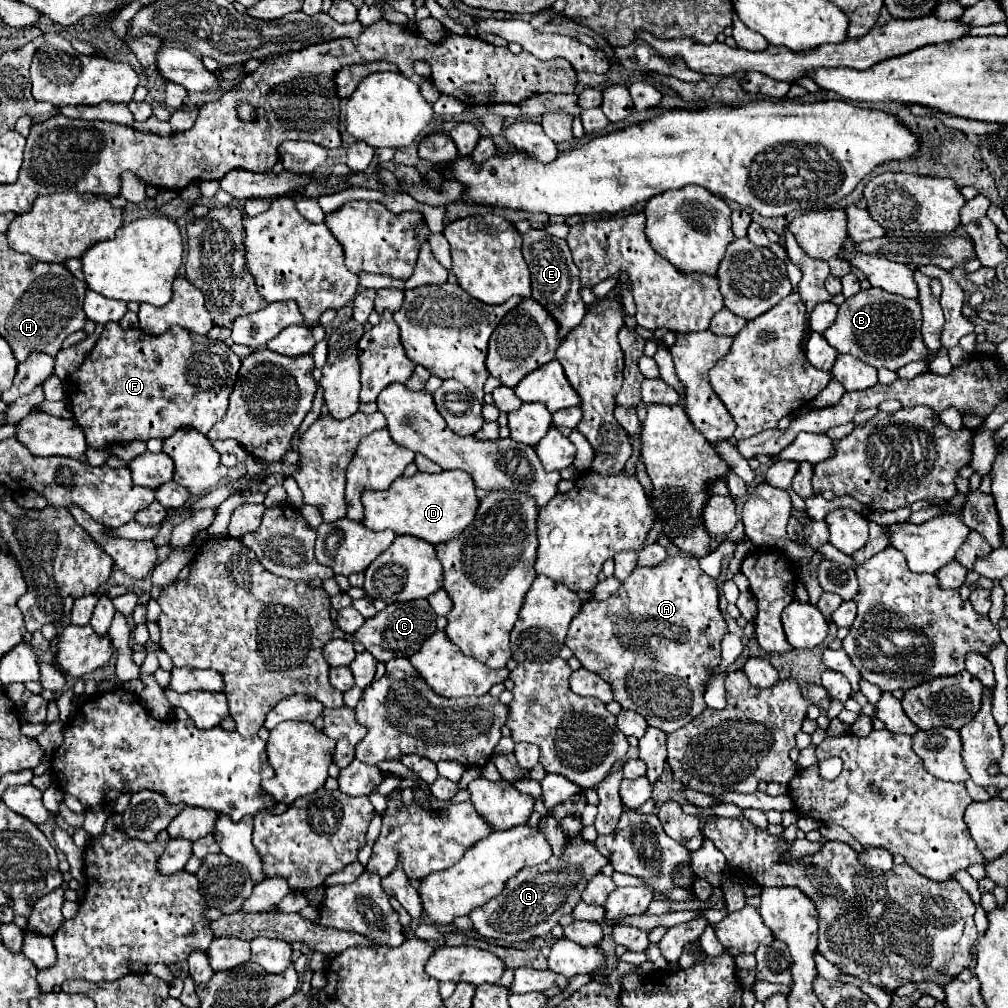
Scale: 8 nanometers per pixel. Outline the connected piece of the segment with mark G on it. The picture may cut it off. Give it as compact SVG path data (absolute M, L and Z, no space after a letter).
M581 832L565 838L563 856L551 856L547 862L537 868L523 868L515 880L509 880L507 890L501 896L493 898L489 904L473 910L469 918L473 920L475 930L483 938L505 940L507 944L531 940L545 936L559 922L563 914L569 914L575 904L581 900L581 892L587 882L609 864L609 858L601 854L593 842L587 842Z

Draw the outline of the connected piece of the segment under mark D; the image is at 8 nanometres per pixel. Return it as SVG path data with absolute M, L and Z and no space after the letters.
M445 470L439 474L417 472L411 478L397 478L387 490L371 490L363 494L367 528L385 530L391 528L395 534L409 534L429 544L439 544L459 536L477 516L479 498L475 494L471 476L463 470Z

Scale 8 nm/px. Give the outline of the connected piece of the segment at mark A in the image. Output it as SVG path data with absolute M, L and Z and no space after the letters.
M669 556L651 568L637 566L623 582L617 596L611 596L605 602L593 600L581 606L581 612L569 626L565 644L583 668L593 668L595 674L613 686L615 700L623 708L639 712L649 726L671 734L705 710L705 680L721 662L721 638L727 632L727 624L717 608L717 596L715 578L707 576L699 568L697 558Z

